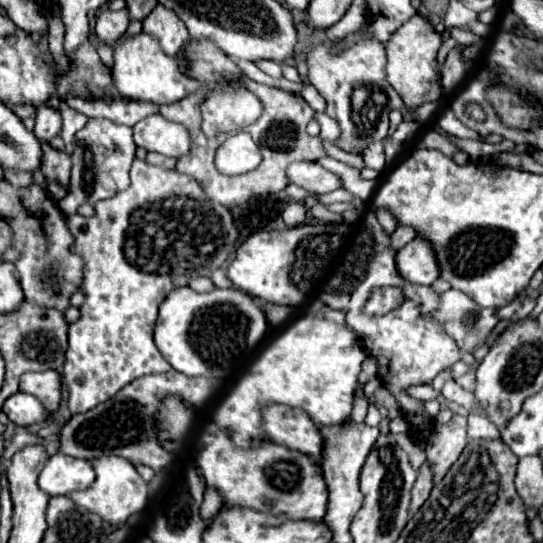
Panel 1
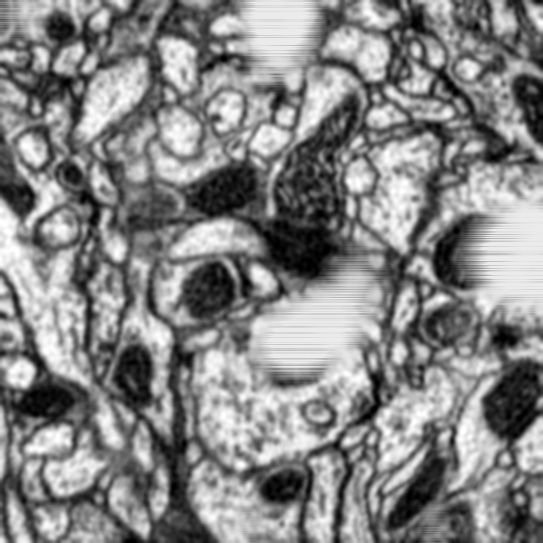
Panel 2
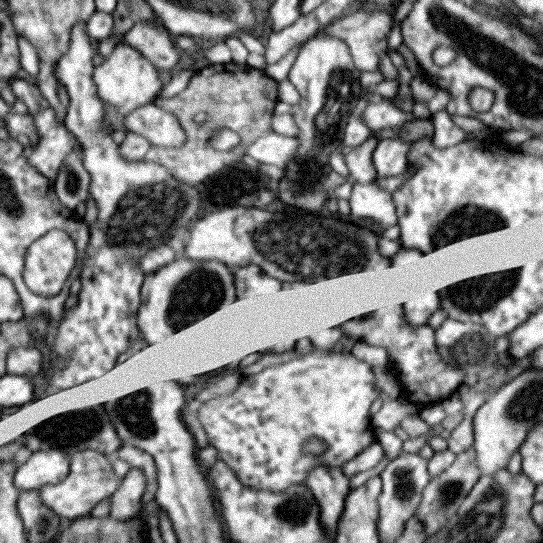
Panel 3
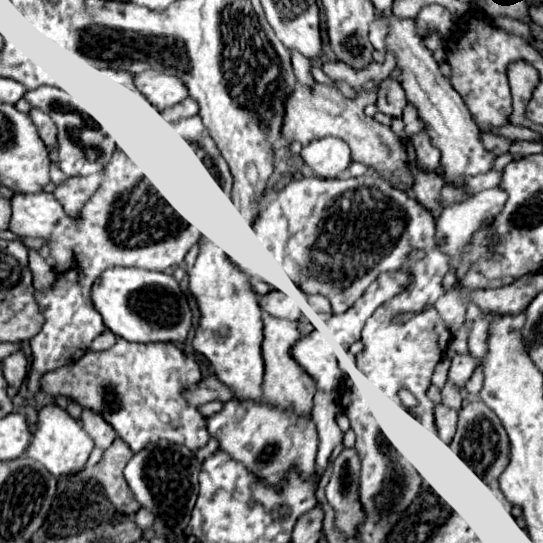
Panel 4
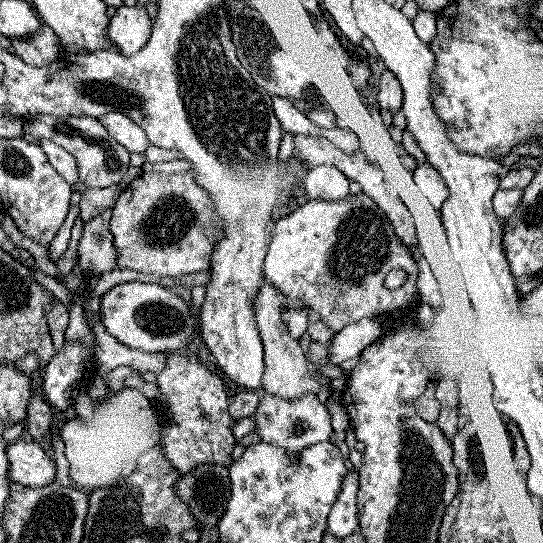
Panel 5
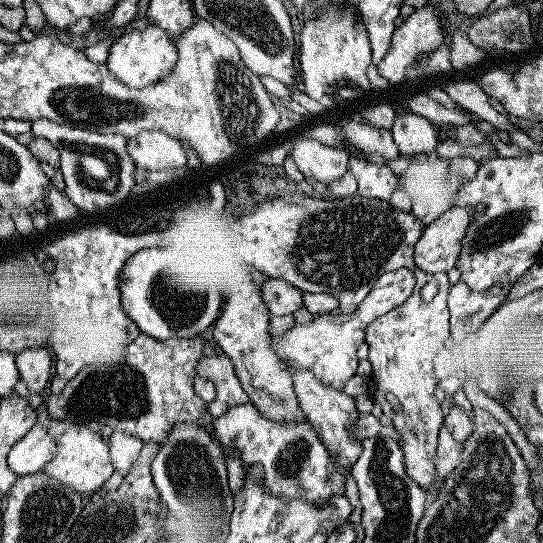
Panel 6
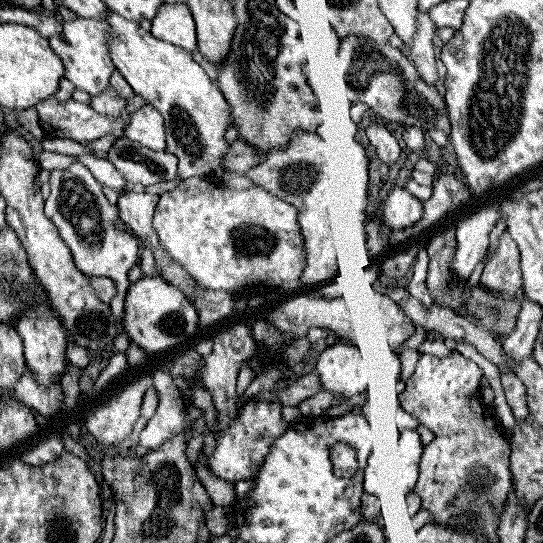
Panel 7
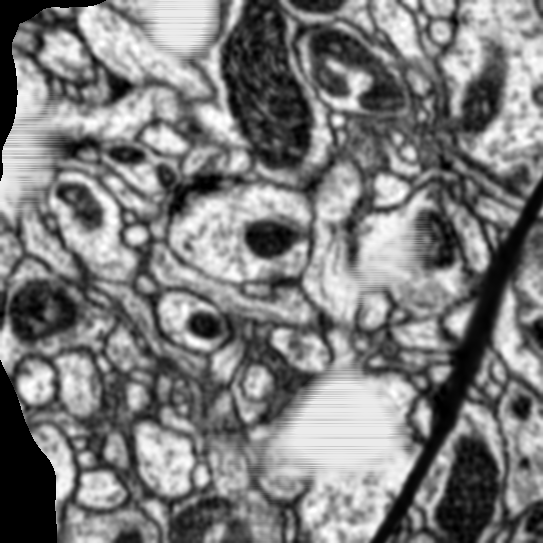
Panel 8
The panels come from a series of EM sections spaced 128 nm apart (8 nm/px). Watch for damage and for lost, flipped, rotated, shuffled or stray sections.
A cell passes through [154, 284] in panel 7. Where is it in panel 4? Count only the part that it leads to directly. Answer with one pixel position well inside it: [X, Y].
[138, 306]

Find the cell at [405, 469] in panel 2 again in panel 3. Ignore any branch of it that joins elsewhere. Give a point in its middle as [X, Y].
[441, 462]

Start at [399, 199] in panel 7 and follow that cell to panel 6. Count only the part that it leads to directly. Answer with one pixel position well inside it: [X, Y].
[319, 161]

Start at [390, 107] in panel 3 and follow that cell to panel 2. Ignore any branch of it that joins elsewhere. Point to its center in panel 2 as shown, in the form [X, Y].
[378, 118]

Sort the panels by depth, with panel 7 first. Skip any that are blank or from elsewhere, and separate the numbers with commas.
7, 8, 5, 4, 6, 1, 3, 2

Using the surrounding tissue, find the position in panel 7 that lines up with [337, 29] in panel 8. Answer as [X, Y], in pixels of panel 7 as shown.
[356, 29]

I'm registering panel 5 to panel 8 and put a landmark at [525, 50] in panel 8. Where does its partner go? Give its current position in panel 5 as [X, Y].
[496, 44]

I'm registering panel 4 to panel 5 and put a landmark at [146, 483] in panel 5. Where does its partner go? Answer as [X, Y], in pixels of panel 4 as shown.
[114, 467]

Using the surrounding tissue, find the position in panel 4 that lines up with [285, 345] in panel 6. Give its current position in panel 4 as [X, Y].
[273, 354]

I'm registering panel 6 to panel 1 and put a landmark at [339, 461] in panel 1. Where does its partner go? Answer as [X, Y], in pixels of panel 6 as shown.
[341, 455]

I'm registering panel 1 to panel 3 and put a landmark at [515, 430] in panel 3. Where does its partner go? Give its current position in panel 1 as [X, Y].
[498, 413]

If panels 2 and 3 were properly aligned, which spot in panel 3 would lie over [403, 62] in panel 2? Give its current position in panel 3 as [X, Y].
[382, 53]

